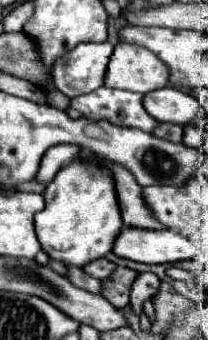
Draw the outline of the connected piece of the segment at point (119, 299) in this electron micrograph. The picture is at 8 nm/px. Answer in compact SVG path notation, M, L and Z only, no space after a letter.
M116 267L112 277L108 277L104 283L104 297L114 305L114 307L126 307L130 303L130 287L134 285L138 273L128 269L128 267Z

